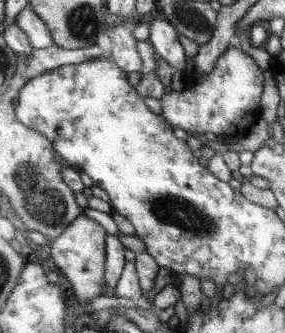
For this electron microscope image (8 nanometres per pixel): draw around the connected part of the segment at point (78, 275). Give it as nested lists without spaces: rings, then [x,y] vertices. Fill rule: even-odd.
[[[79,216],[72,224],[69,224],[69,227],[61,236],[49,242],[51,258],[53,258],[55,262],[54,265],[56,265],[56,269],[59,270],[61,277],[66,277],[71,283],[78,304],[82,306],[81,312],[87,315],[91,314],[91,311],[88,311],[88,306],[93,298],[106,294],[105,265],[107,263],[107,248],[105,244],[107,243],[107,236],[108,232],[101,223],[87,216]]]

